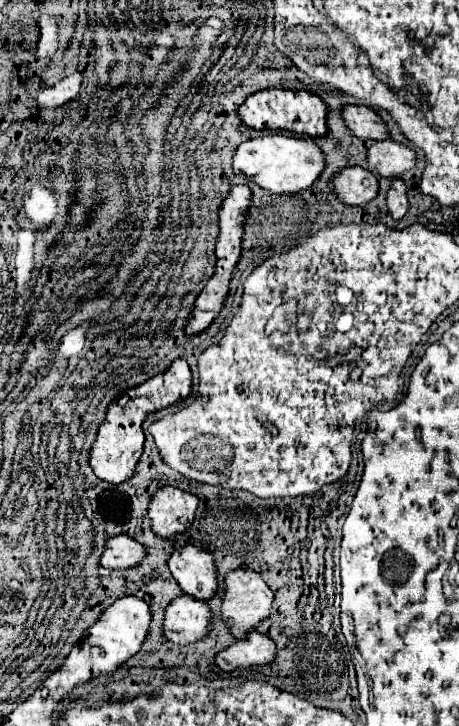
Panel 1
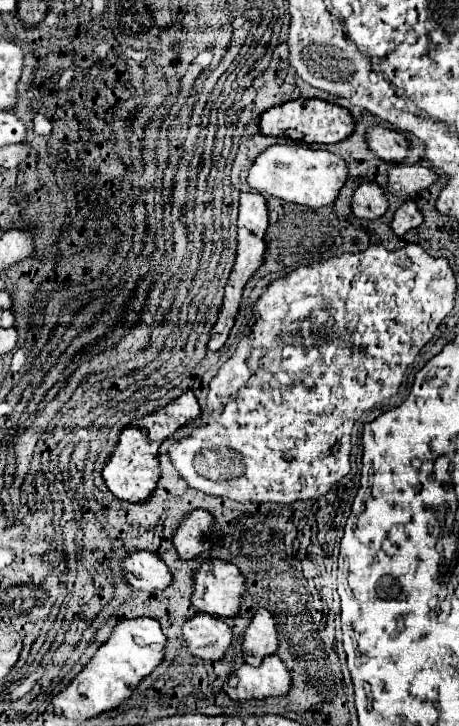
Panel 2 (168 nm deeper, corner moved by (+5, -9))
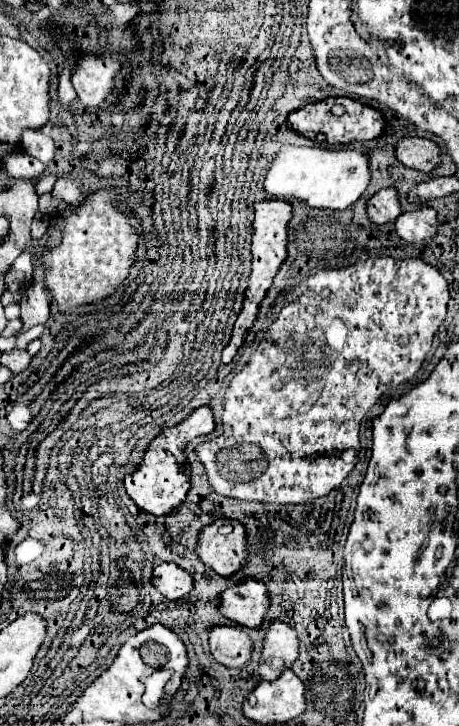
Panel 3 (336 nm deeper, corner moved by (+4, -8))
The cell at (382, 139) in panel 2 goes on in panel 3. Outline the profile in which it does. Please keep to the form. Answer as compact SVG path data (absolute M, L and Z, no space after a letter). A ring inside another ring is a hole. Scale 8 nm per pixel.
M403 137L395 145L395 157L405 167L429 173L439 163L439 147L425 137Z

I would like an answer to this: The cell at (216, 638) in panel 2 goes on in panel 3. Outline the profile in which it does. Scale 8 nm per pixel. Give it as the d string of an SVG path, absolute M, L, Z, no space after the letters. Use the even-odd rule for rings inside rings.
M213 625L209 629L209 649L221 665L243 667L251 657L251 639L235 625Z

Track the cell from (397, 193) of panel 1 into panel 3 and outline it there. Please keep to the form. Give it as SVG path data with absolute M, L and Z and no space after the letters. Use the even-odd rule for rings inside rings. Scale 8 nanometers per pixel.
M421 207L417 211L401 213L395 221L397 233L407 243L415 243L433 237L437 231L437 213L431 207Z

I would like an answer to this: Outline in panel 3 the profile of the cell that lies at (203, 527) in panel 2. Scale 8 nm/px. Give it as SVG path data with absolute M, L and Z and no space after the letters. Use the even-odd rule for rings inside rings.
M215 519L199 531L195 553L217 575L233 575L247 559L243 525L233 519Z

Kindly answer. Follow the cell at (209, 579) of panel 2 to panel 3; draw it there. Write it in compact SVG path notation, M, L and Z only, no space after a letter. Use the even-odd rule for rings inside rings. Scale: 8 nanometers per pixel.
M247 577L241 583L227 587L223 593L219 593L217 607L221 615L225 615L233 623L259 627L267 609L267 589L261 581Z

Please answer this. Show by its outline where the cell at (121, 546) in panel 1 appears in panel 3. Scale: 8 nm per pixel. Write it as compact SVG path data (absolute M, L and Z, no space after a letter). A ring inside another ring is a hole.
M159 563L153 569L151 583L167 597L167 599L181 599L191 591L191 575L175 563Z

